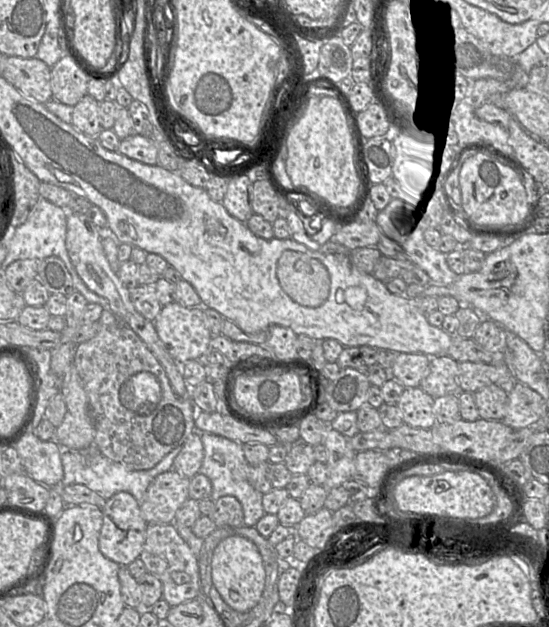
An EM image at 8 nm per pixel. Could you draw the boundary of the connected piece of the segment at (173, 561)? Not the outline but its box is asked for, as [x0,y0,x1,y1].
[139,523,202,606]

